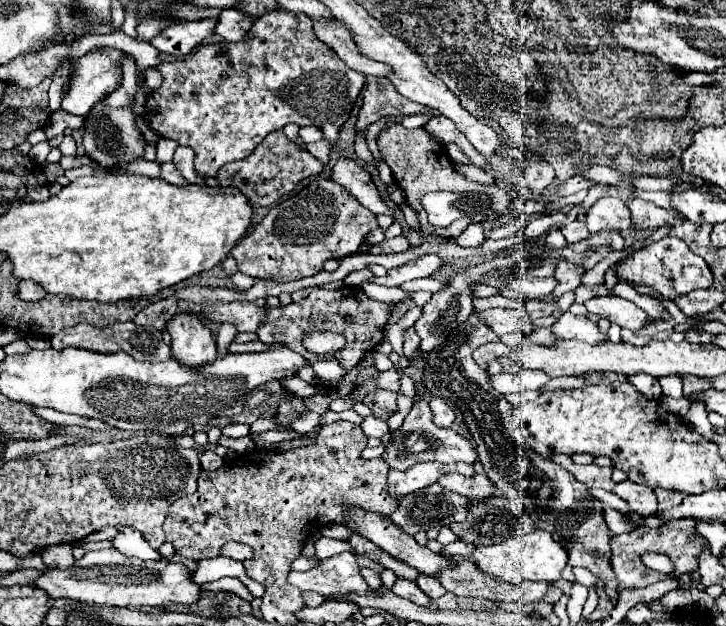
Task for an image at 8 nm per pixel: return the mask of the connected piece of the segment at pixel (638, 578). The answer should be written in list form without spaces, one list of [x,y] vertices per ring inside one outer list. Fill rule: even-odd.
[[[680,519],[680,521],[670,521],[658,529],[640,527],[628,535],[616,535],[616,539],[612,539],[612,561],[610,563],[612,563],[612,569],[616,571],[620,591],[624,591],[624,589],[634,589],[634,587],[646,587],[646,585],[662,581],[662,579],[680,577],[688,571],[696,571],[698,569],[698,557],[706,547],[708,547],[708,541],[698,535],[696,523],[690,519]],[[644,553],[666,553],[666,555],[670,555],[670,559],[676,565],[676,573],[674,575],[662,575],[658,571],[648,569],[646,565],[642,565],[642,559],[640,559]]]

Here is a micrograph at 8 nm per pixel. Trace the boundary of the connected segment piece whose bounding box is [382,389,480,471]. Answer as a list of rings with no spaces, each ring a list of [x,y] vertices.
[[[426,389],[424,399],[414,403],[414,407],[406,415],[402,427],[392,433],[392,441],[386,445],[382,459],[398,471],[406,471],[412,465],[422,463],[422,461],[440,461],[440,463],[462,461],[462,463],[468,463],[468,465],[476,465],[480,459],[478,459],[478,451],[476,451],[476,447],[472,445],[470,439],[462,437],[460,433],[456,433],[452,429],[440,429],[432,423],[432,411],[428,407],[428,399],[430,399],[430,393]]]

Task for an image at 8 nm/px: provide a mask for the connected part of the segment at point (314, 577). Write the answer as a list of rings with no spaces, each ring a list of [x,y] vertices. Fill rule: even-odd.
[[[352,551],[334,555],[330,559],[324,559],[318,567],[298,573],[292,571],[288,575],[288,583],[294,587],[300,587],[302,591],[316,591],[324,597],[328,595],[344,595],[344,593],[360,593],[366,595],[372,591],[366,581],[360,575],[360,567],[356,563],[356,557]]]

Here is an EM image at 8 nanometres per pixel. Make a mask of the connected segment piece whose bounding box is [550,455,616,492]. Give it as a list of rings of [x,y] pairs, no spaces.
[[[554,455],[550,457],[554,463],[570,471],[578,481],[586,483],[588,487],[601,488],[608,492],[613,492],[616,483],[612,481],[612,467],[596,467],[596,465],[576,465],[570,457],[566,455]]]

